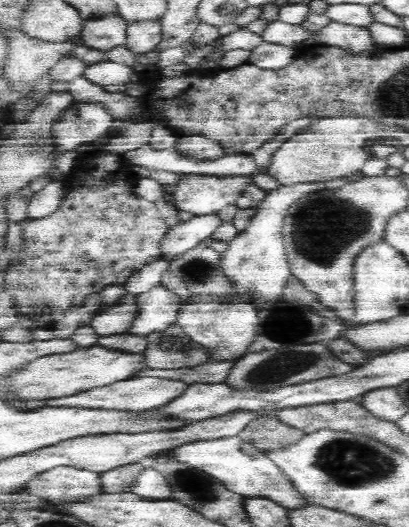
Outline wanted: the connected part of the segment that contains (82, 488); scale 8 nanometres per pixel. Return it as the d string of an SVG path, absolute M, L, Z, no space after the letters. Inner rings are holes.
M56 467L47 470L29 480L26 486L28 486L30 494L42 496L42 498L50 500L52 504L60 505L71 505L77 502L92 500L92 498L100 497L106 493L103 487L102 473L74 467Z

